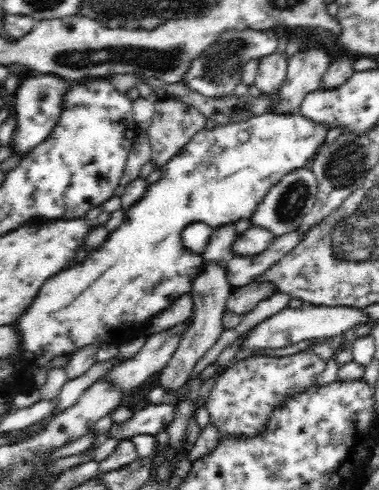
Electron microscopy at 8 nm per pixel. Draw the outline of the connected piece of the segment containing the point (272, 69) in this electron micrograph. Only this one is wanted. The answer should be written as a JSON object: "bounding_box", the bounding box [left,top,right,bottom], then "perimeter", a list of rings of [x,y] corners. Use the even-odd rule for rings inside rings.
{"bounding_box":[254,53,288,94],"perimeter":[[[272,53],[260,58],[258,72],[254,81],[265,94],[278,93],[287,77],[288,58],[285,54]]]}

